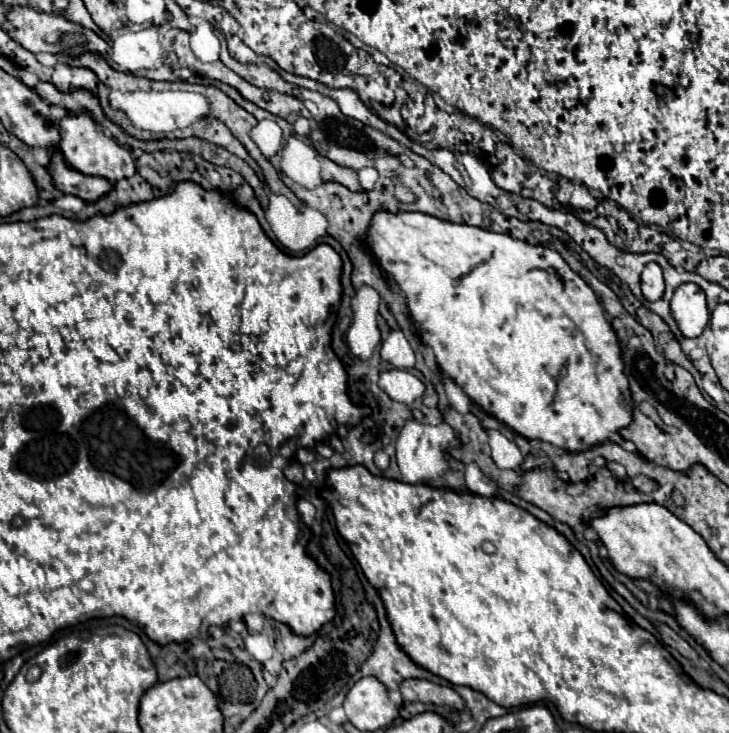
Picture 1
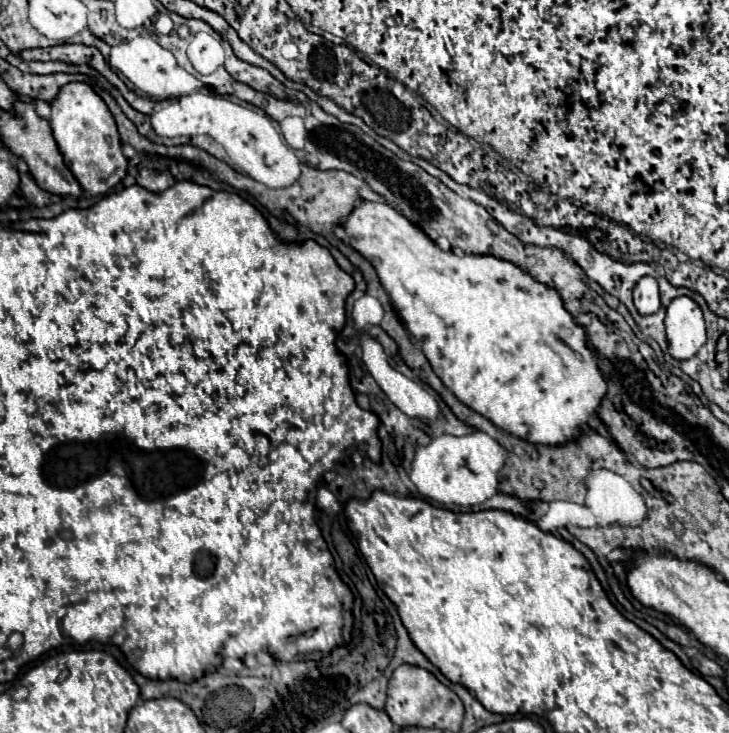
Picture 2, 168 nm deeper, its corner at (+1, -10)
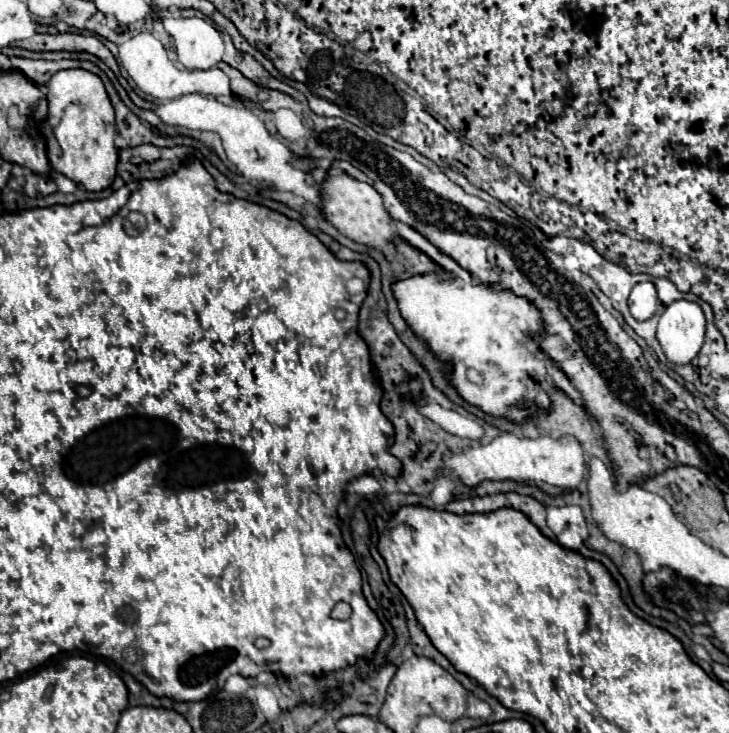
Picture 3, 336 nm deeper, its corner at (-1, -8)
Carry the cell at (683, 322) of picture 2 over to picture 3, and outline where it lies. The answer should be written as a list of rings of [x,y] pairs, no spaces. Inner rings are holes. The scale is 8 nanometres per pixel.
[[[690,300],[672,302],[658,324],[658,342],[672,364],[688,364],[702,348],[706,318]]]

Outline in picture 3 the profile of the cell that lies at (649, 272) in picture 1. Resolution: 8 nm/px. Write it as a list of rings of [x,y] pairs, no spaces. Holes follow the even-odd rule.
[[[640,282],[632,288],[630,298],[628,298],[630,314],[636,320],[648,320],[654,316],[656,306],[658,306],[658,294],[656,286],[652,282]]]

